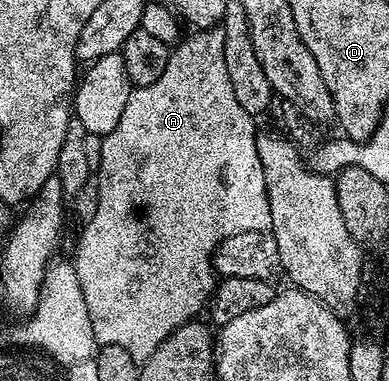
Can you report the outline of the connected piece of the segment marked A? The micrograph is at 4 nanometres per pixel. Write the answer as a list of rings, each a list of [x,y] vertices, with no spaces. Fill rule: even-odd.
[[[220,26],[194,30],[187,34],[172,48],[167,69],[159,76],[159,81],[151,81],[146,87],[133,87],[123,108],[123,117],[119,125],[104,135],[101,141],[99,165],[95,168],[95,187],[97,183],[97,208],[93,211],[93,220],[81,231],[81,240],[77,243],[75,266],[79,273],[79,286],[83,288],[83,297],[87,301],[87,313],[91,313],[91,329],[101,345],[119,345],[131,353],[138,365],[144,363],[151,353],[168,335],[184,323],[196,320],[208,304],[215,286],[213,270],[213,251],[235,233],[248,231],[269,231],[271,225],[271,205],[267,201],[267,185],[263,177],[262,165],[257,153],[257,136],[254,116],[239,105],[235,98],[235,89],[231,89],[231,77],[227,77],[227,61],[223,57],[225,35]]]

